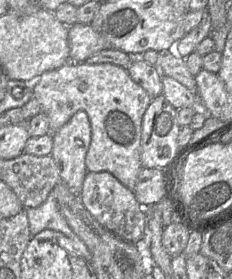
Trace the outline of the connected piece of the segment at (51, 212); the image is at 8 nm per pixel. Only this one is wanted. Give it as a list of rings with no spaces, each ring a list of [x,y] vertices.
[[[51,191],[47,199],[38,207],[26,208],[31,238],[45,229],[63,233],[71,239],[78,254],[91,260],[91,254],[85,243],[73,232],[61,214],[55,193]]]

